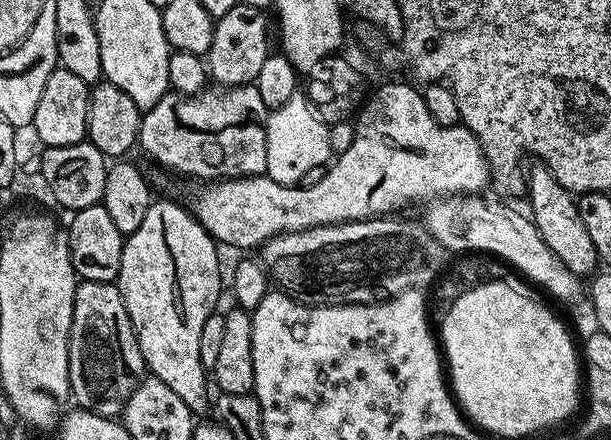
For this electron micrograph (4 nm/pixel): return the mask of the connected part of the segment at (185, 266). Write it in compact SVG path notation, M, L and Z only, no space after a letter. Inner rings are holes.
M155 199L141 227L124 240L117 278L119 293L123 296L141 347L144 366L150 376L161 379L161 383L165 383L165 387L169 387L169 391L173 391L173 395L177 395L177 399L181 399L181 403L185 403L185 407L189 407L195 415L209 409L209 373L201 363L201 327L205 327L205 319L209 319L218 306L215 305L219 301L218 251L215 238L205 231L190 208L182 209L175 201Z

